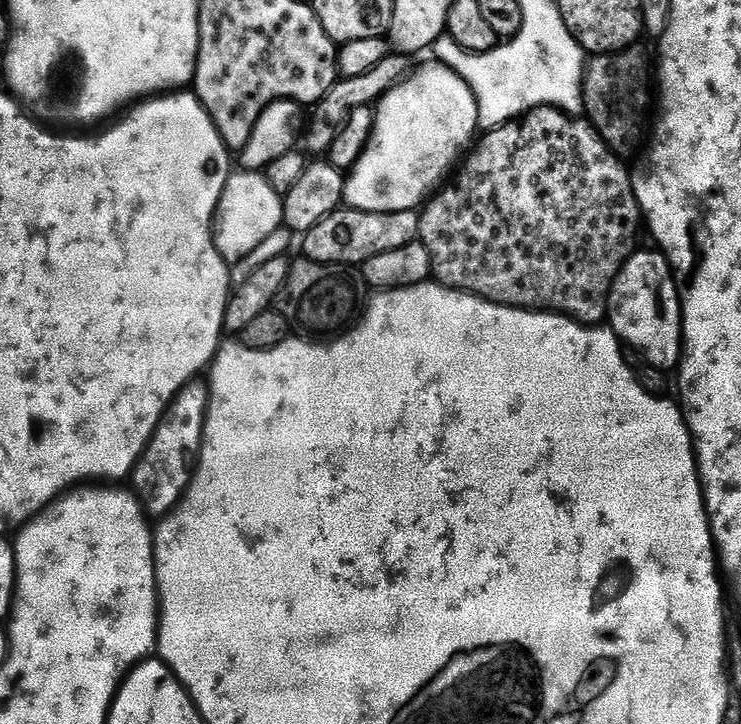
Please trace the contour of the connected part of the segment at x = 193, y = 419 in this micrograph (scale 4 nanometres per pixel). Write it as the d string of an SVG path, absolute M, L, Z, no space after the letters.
M204 382L188 384L164 411L164 417L158 422L130 477L131 491L149 517L163 518L180 505L180 500L188 489L188 483L196 474L207 413L208 386Z

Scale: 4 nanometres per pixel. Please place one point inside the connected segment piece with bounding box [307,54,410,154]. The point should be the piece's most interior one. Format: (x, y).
(333, 110)

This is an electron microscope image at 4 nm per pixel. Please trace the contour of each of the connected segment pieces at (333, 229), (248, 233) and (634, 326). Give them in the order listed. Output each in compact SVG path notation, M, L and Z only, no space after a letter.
M341 206L331 212L318 226L303 233L303 255L314 262L323 264L347 264L363 266L377 254L386 250L398 250L401 246L417 243L420 235L420 212L398 210L397 212L363 212L357 208Z
M246 168L229 176L216 215L216 248L229 265L250 255L283 225L284 203L265 173Z
M633 251L616 275L612 293L608 295L606 320L621 341L629 349L637 348L651 367L675 369L684 347L684 309L680 302L680 289L663 252L640 251Z

